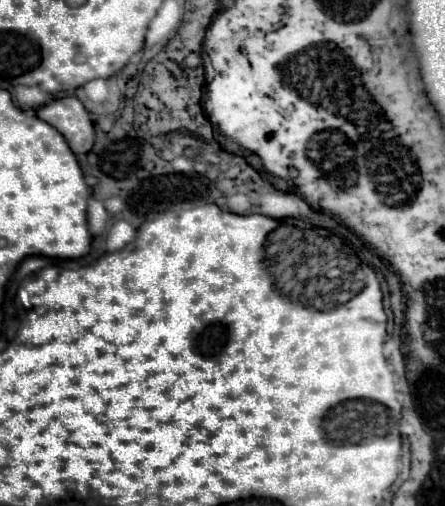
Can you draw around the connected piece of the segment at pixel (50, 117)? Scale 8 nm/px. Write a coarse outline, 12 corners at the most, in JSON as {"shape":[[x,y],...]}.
{"shape":[[77,97],[55,99],[37,115],[75,155],[91,151],[95,129]]}

